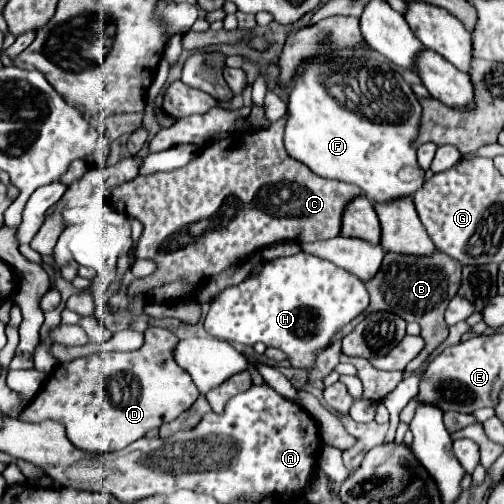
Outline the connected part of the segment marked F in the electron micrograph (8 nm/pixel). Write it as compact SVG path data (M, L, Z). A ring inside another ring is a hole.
M366 56L312 60L290 86L288 112L286 150L314 174L360 186L372 202L412 196L424 184L414 146L422 106L410 84L388 62Z

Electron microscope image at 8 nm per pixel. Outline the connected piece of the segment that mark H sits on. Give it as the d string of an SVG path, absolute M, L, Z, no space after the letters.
M302 252L266 260L260 272L250 274L242 284L218 292L206 314L204 328L214 338L242 346L264 342L288 354L292 368L308 372L334 334L366 308L368 290L364 282L328 260Z

